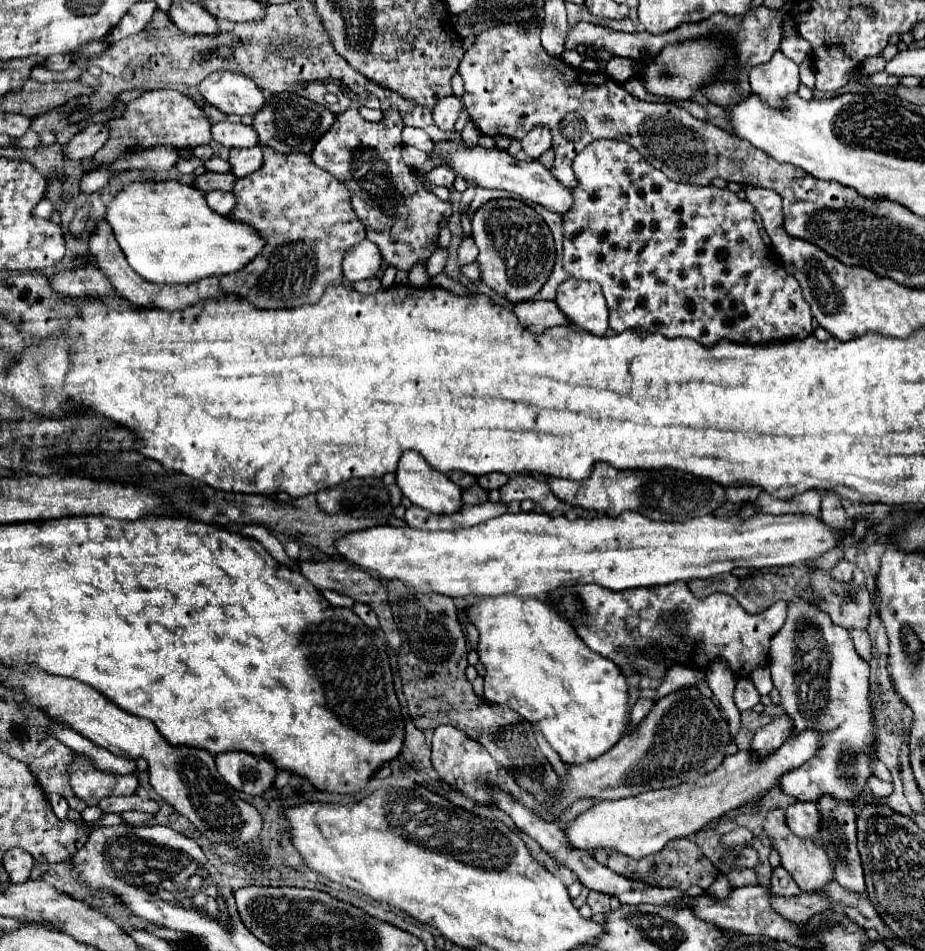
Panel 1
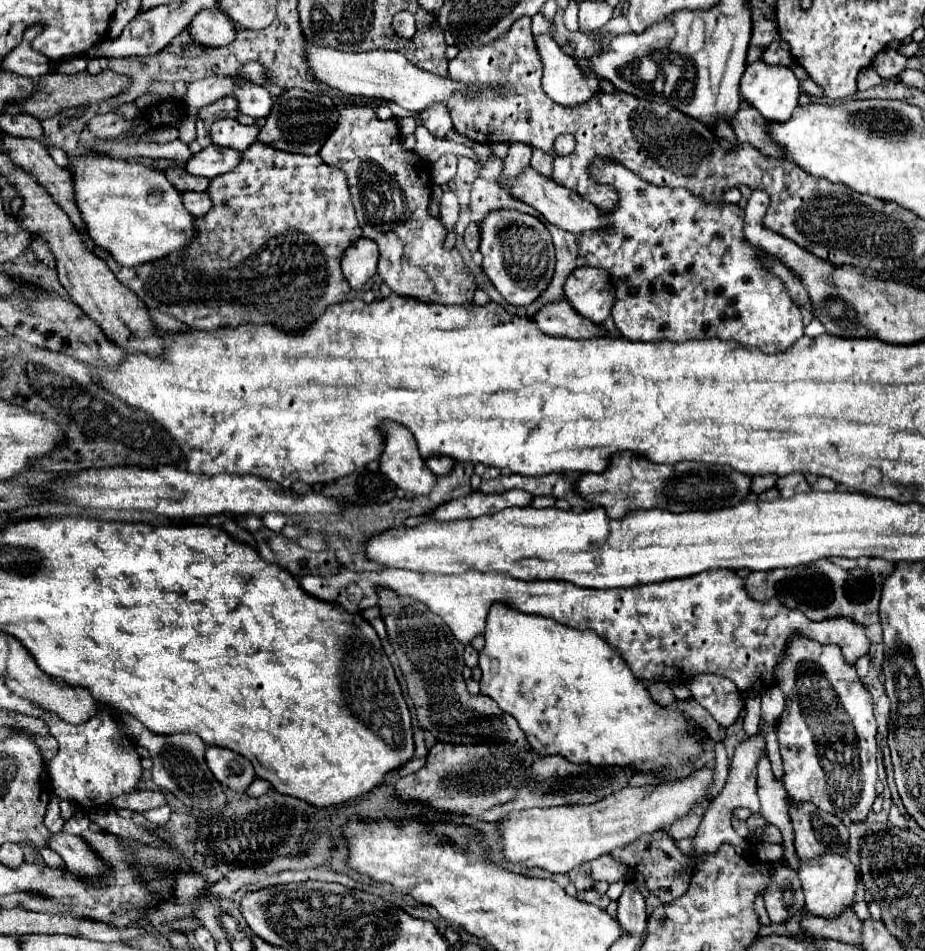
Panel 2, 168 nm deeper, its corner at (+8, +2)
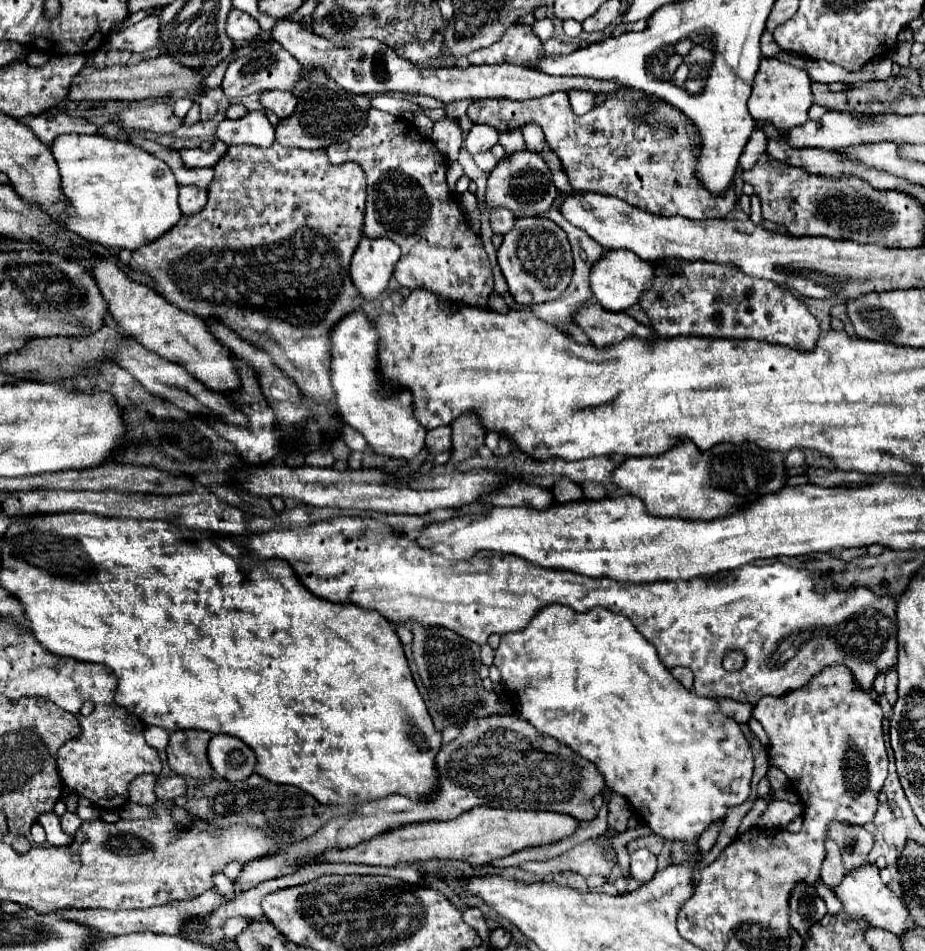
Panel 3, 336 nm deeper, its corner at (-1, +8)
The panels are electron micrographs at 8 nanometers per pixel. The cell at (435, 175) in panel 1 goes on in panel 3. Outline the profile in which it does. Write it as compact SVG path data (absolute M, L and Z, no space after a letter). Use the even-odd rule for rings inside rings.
M474 125L470 129L470 133L466 135L466 149L476 155L476 153L482 153L482 151L488 151L492 149L496 143L498 143L498 131L490 125Z

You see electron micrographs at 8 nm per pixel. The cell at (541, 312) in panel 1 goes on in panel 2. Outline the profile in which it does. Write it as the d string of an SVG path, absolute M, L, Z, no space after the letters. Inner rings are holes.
M565 299L543 305L533 315L533 321L547 335L559 335L559 337L571 337L571 339L605 335L601 325L589 323L589 319L581 319L581 315L577 315L577 311L573 311L573 307L565 303Z

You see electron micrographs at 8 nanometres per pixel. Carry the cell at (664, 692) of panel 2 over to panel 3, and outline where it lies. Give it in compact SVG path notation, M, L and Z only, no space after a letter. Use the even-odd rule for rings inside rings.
M674 667L674 669L670 669L670 673L672 673L674 679L680 681L688 691L694 691L694 687L692 687L692 671L690 671L688 667Z

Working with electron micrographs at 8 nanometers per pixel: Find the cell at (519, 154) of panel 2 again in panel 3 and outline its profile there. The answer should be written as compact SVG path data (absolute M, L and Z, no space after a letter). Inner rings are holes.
M518 151L518 153L514 153L514 157L510 157L508 161L500 161L492 169L492 173L488 177L484 203L480 205L480 209L504 207L504 209L522 213L524 217L538 217L550 209L550 205L554 203L554 199L558 195L560 193L552 181L552 173L550 173L546 161L532 151Z

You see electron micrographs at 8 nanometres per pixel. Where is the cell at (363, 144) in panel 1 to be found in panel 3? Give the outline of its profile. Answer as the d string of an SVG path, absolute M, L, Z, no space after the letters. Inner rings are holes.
M370 109L370 113L368 113L368 125L362 129L362 133L358 133L350 141L332 143L326 149L326 155L328 155L328 161L332 165L340 165L340 163L346 163L346 161L354 161L354 163L358 163L364 169L364 173L368 177L368 199L366 199L366 213L364 213L362 233L366 237L388 237L388 239L392 239L392 241L396 241L400 245L402 257L400 257L400 261L396 265L394 277L396 277L396 281L402 287L406 287L406 289L426 289L426 291L434 293L442 303L452 303L452 307L482 307L482 309L488 307L488 297L494 291L494 275L492 275L492 269L490 269L490 263L488 263L488 255L486 255L486 251L482 247L480 237L468 227L468 219L466 219L464 211L460 209L458 199L452 197L452 191L446 185L446 157L442 157L442 153L438 153L438 149L434 149L434 143L430 139L424 139L418 133L418 129L410 121L406 121L404 117L396 117L396 115L384 113L384 111L378 111L378 109Z

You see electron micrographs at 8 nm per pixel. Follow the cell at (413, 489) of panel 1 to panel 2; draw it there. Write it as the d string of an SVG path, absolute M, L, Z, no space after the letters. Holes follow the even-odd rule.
M383 423L381 431L387 439L385 451L379 459L383 475L387 475L405 493L429 495L437 477L421 459L413 435L399 423Z

